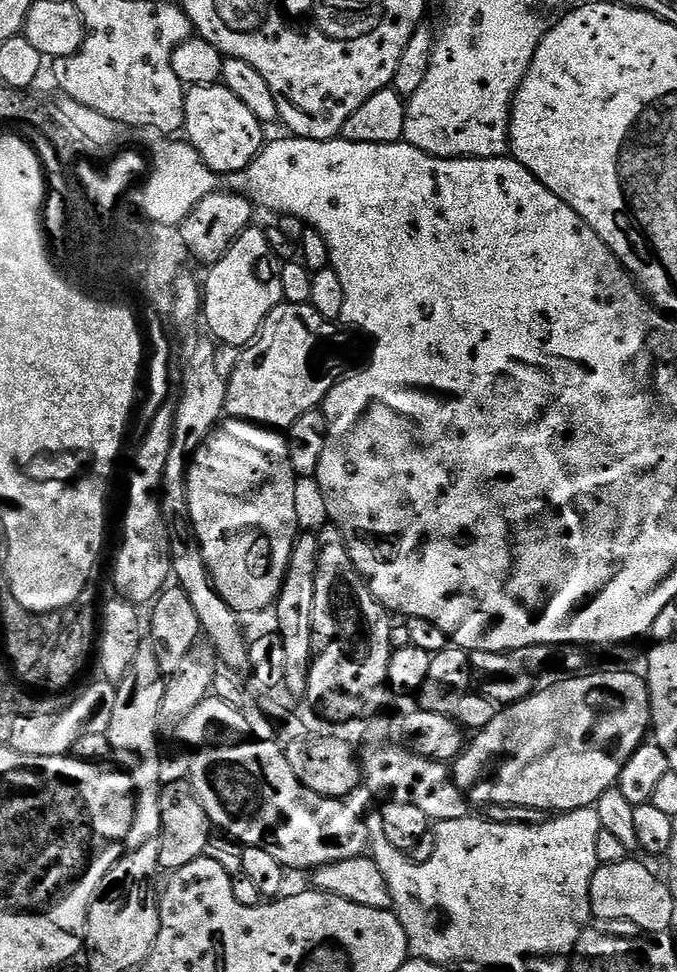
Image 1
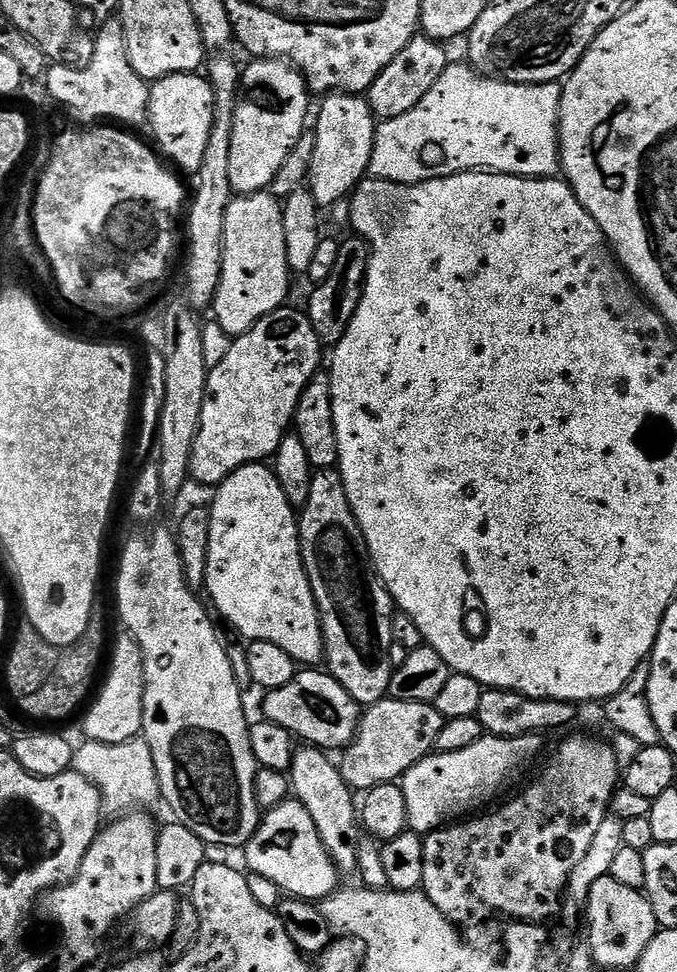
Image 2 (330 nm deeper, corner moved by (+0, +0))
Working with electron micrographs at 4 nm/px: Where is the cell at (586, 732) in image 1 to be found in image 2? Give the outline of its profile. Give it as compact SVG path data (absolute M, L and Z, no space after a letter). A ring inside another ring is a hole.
M485 734L481 736L478 742L474 742L460 750L454 750L453 752L433 751L431 754L425 755L423 760L419 760L402 777L408 828L421 834L434 832L445 822L451 821L453 818L463 817L465 814L476 810L471 810L471 808L476 808L479 804L494 799L503 790L504 783L523 764L528 764L535 758L536 751L540 748L540 740L541 737L536 734L531 736L490 736Z

